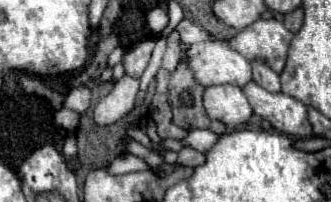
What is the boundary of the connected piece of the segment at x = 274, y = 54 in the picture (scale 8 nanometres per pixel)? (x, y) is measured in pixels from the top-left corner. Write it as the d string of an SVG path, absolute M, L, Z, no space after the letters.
M258 19L228 39L228 43L248 61L264 61L270 69L280 73L284 69L292 37L294 35L282 25L282 21Z

